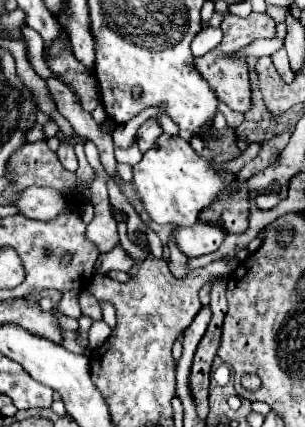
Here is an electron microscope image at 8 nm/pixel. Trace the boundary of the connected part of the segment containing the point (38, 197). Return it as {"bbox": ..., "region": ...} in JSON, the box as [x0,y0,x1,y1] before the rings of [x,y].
{"bbox":[17,188,67,220],"region":[[[27,188],[19,194],[17,206],[19,212],[27,218],[35,220],[53,220],[67,208],[67,196],[53,190],[53,188]]]}

